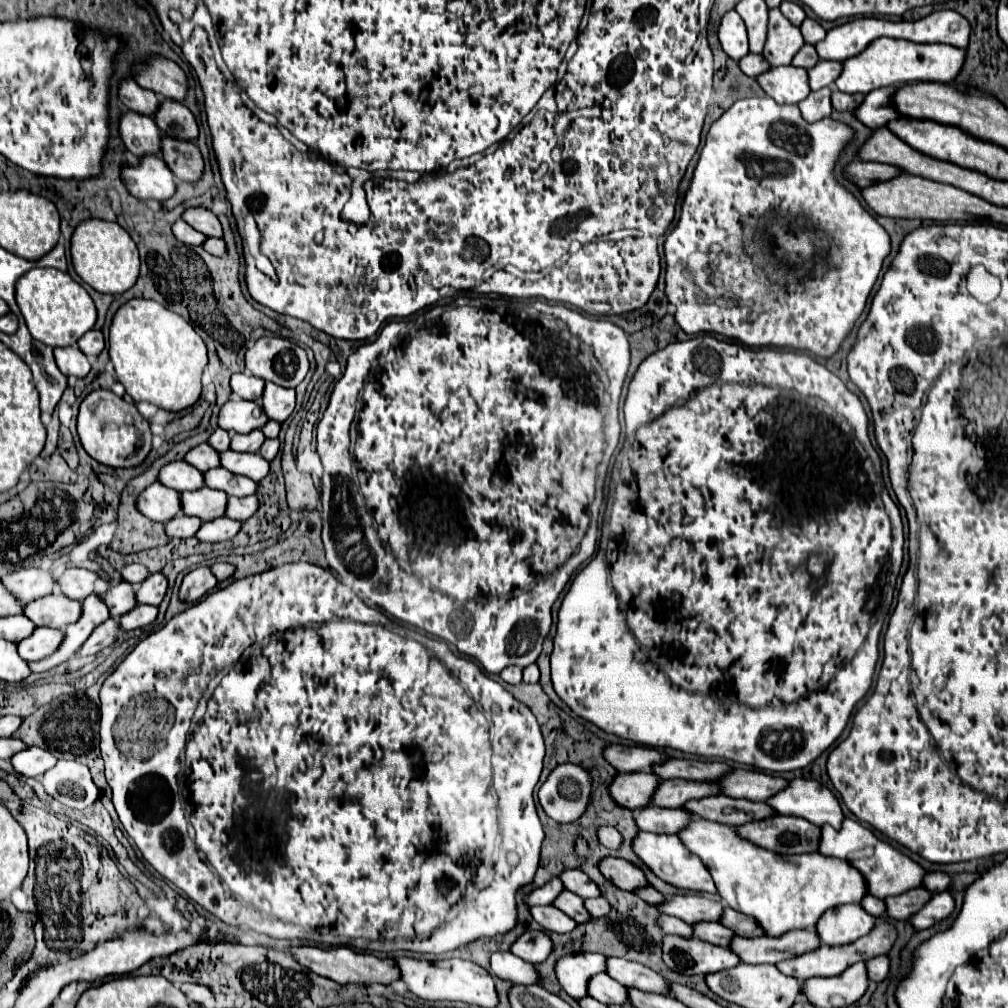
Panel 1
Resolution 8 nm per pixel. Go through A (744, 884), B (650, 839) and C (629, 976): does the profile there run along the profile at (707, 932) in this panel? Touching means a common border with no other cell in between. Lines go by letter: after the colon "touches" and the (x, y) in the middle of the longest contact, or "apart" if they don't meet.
A: apart
B: apart
C: apart

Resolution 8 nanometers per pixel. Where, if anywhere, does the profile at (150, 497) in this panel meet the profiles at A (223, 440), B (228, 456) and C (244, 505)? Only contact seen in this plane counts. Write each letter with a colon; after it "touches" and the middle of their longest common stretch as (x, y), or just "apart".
A: apart
B: apart
C: apart

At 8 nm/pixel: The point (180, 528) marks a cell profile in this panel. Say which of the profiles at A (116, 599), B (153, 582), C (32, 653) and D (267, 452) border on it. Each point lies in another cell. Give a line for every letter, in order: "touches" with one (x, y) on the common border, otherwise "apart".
A: apart
B: apart
C: apart
D: apart

